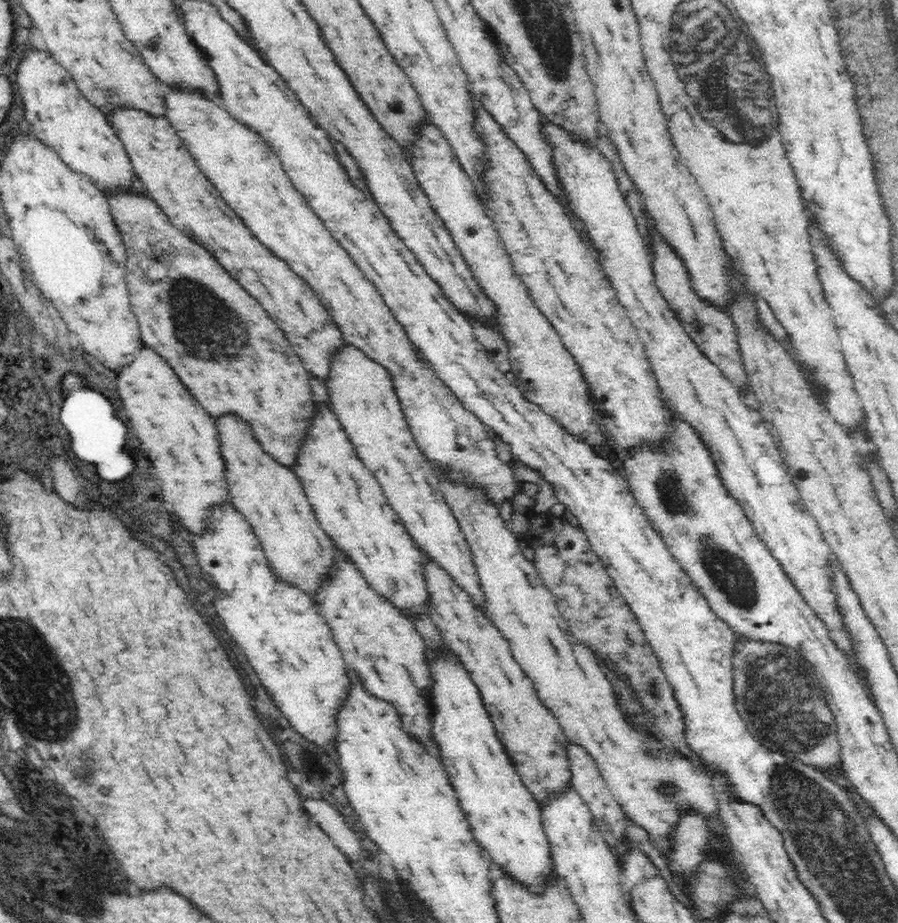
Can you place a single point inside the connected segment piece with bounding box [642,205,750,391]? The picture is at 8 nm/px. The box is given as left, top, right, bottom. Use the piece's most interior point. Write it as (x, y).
(711, 329)

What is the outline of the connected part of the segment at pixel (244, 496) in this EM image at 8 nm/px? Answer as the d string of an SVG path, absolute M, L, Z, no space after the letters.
M222 414L214 418L220 456L224 460L224 480L231 501L253 524L257 537L265 548L270 564L293 584L311 593L318 584L320 572L330 564L330 546L333 540L324 532L306 500L300 480L290 466L276 462L274 456L264 452L264 447L254 436L252 426L238 414Z

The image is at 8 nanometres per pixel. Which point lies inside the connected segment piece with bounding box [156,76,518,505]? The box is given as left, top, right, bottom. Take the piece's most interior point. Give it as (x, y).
(243, 167)

